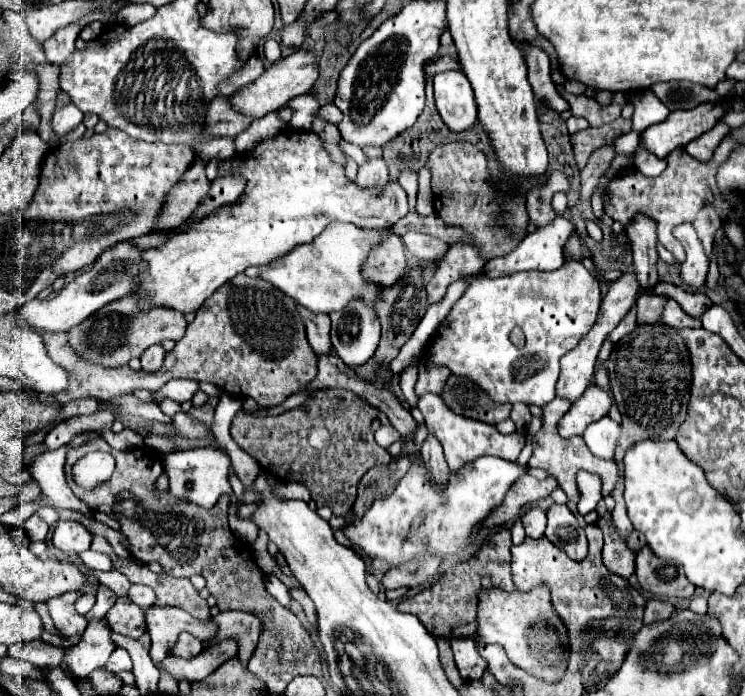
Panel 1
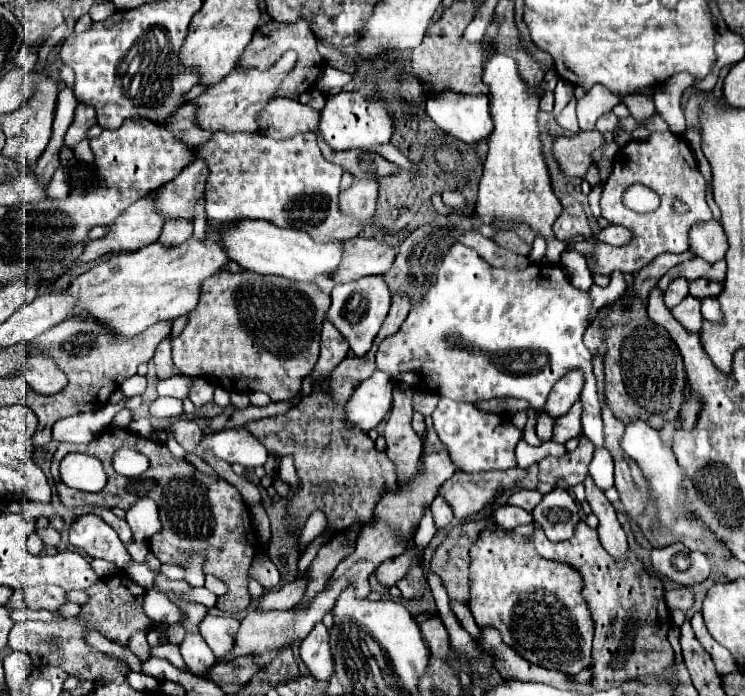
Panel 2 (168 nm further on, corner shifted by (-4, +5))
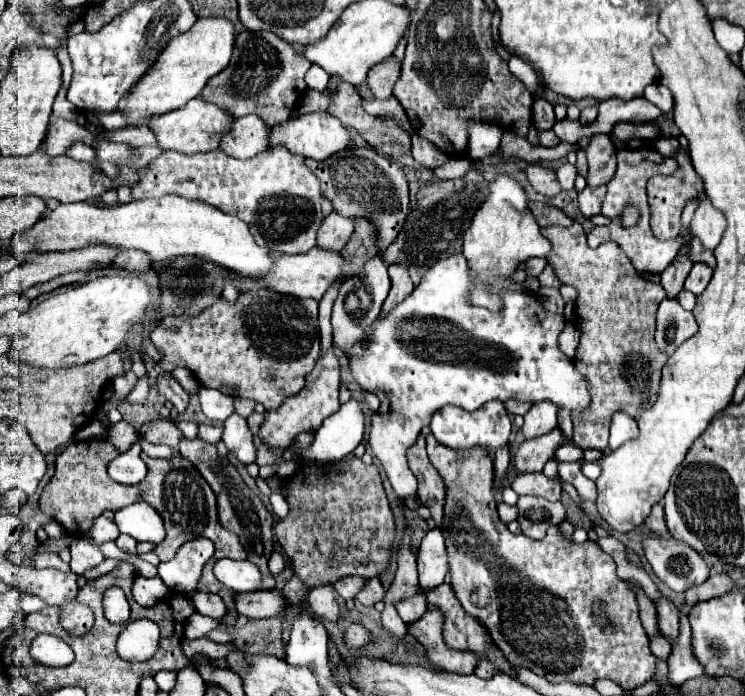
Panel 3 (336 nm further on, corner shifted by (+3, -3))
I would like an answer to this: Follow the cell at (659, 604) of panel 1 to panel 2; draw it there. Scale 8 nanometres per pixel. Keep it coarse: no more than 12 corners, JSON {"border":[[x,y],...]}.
{"border":[[689,587],[667,591],[665,601],[687,613],[695,593]]}

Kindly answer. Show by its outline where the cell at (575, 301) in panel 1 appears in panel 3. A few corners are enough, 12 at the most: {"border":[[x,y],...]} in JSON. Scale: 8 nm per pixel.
{"border":[[462,253],[382,321],[350,369],[380,397],[370,447],[394,491],[444,405],[582,415],[564,315],[500,291],[474,307]]}

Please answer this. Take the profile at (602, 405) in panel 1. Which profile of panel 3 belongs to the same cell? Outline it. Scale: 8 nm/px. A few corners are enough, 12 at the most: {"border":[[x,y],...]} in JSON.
{"border":[[562,431],[524,441],[516,451],[518,473],[542,471],[560,447]]}

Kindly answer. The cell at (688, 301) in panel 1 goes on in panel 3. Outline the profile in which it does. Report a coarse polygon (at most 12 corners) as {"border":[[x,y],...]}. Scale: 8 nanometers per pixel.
{"border":[[696,263],[684,287],[700,295],[710,283],[712,269]]}

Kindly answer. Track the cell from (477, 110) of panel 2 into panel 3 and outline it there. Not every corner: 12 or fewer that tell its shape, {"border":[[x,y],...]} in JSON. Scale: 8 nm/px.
{"border":[[468,119],[470,159],[482,159],[496,153],[500,145],[500,127]]}

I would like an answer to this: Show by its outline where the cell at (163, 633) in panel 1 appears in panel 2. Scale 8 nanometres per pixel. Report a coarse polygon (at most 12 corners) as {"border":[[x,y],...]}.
{"border":[[207,613],[199,625],[217,659],[231,653],[239,621]]}

